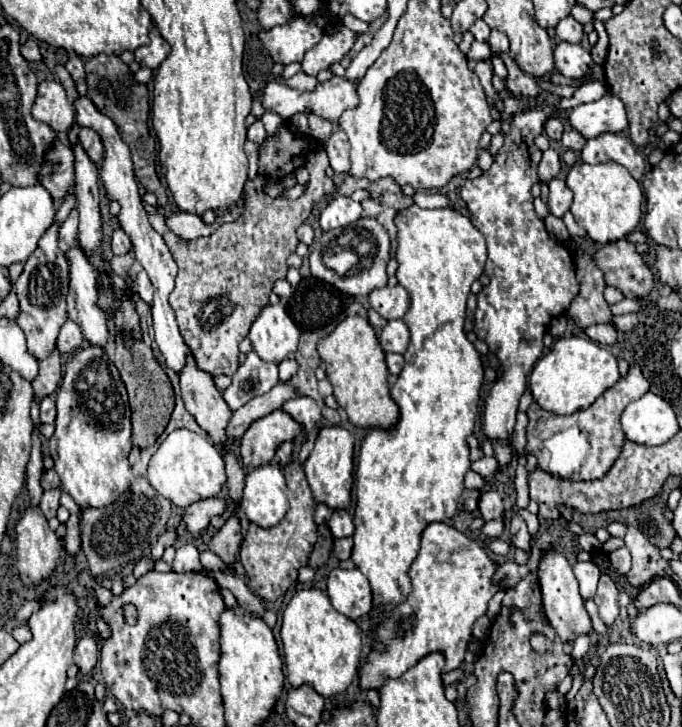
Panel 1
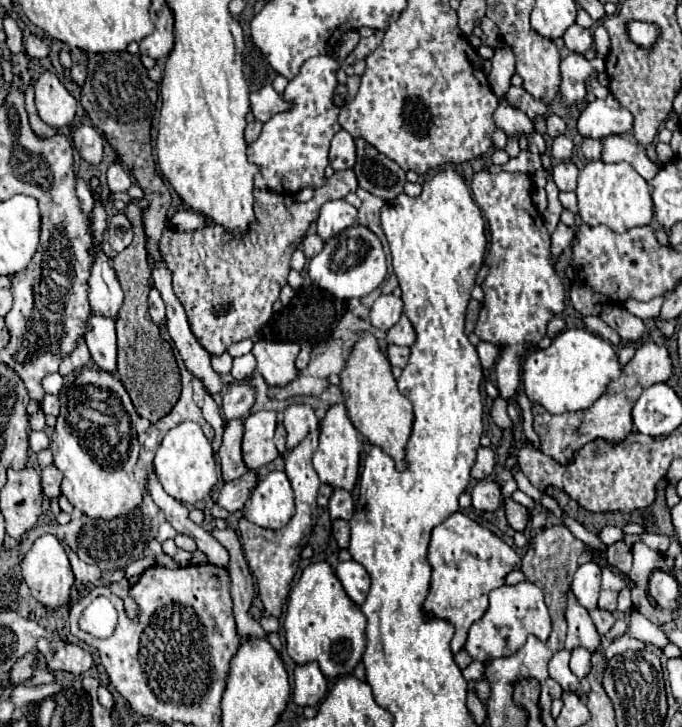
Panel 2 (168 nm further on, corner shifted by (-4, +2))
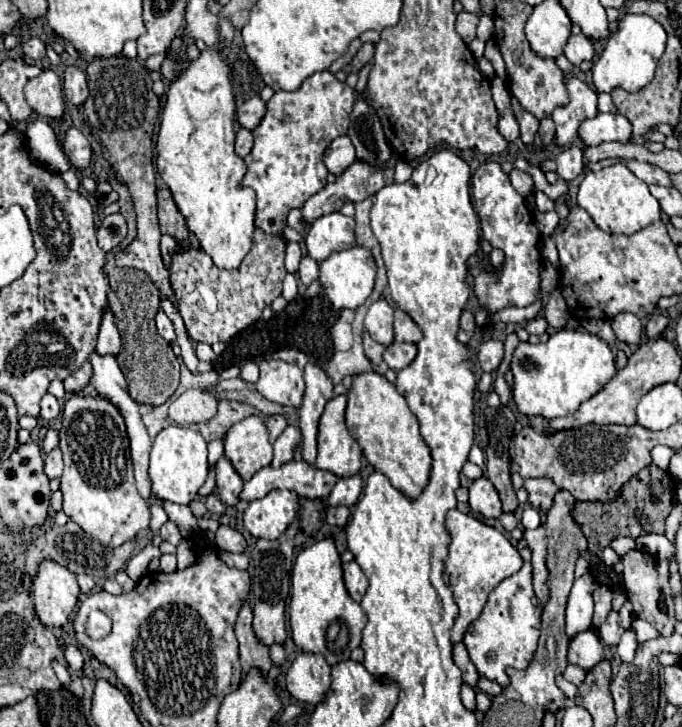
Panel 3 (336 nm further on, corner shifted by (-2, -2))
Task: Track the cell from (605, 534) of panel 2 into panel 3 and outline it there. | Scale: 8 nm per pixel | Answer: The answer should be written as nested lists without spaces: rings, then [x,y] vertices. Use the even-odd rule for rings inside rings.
[[[620,537],[620,539],[614,539],[614,541],[610,543],[610,547],[622,557],[622,555],[626,555],[628,551],[632,551],[632,549],[636,547],[636,543],[634,543],[632,539],[628,539],[628,537]]]

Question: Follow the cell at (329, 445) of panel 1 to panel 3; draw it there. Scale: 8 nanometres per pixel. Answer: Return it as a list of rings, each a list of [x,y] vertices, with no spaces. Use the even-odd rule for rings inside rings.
[[[336,395],[326,403],[318,425],[316,467],[336,473],[338,477],[354,475],[362,465],[362,449],[344,423],[346,395]]]

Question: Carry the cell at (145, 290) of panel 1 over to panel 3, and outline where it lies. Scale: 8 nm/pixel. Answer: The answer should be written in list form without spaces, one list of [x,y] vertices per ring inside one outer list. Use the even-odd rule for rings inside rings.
[[[160,309],[158,315],[156,315],[156,325],[158,325],[158,333],[164,337],[166,343],[174,343],[176,335],[174,335],[174,327],[172,327],[172,321],[166,317],[166,313]]]

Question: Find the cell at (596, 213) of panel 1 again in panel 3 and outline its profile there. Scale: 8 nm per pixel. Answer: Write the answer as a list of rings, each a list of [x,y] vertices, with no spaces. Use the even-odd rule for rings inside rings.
[[[624,163],[602,167],[600,171],[588,171],[578,191],[578,205],[584,207],[594,223],[606,233],[634,235],[636,231],[652,225],[660,219],[660,203],[652,197],[648,185],[638,179]]]

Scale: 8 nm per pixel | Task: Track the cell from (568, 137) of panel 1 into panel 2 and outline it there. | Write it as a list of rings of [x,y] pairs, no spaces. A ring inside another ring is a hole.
[[[584,139],[582,143],[582,153],[588,161],[596,161],[600,159],[600,151],[602,151],[602,143],[596,139]]]

